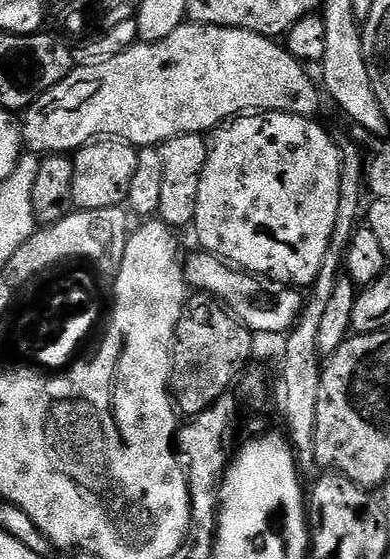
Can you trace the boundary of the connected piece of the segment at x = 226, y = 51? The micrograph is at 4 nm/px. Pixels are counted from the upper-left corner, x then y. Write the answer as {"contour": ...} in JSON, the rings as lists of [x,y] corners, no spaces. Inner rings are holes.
{"contour":[[[186,22],[178,26],[175,30],[171,30],[171,34],[167,34],[167,38],[163,38],[159,42],[155,42],[154,44],[143,44],[136,43],[132,48],[128,48],[123,54],[119,54],[115,58],[111,58],[110,60],[105,60],[102,64],[92,64],[91,66],[87,66],[86,68],[74,67],[73,71],[70,72],[67,78],[63,78],[63,82],[59,82],[55,86],[51,86],[51,90],[47,90],[47,94],[43,94],[39,99],[37,99],[30,108],[24,109],[23,112],[23,123],[21,125],[21,134],[23,137],[23,144],[26,149],[30,153],[33,154],[73,154],[78,150],[85,147],[87,144],[92,144],[102,138],[112,138],[114,140],[123,140],[127,144],[131,144],[134,146],[160,146],[165,143],[165,141],[170,140],[171,138],[175,138],[176,136],[186,136],[187,134],[191,134],[192,132],[196,132],[198,134],[208,133],[210,130],[216,129],[218,126],[224,125],[226,122],[232,121],[234,118],[242,115],[242,114],[256,114],[259,112],[282,112],[283,114],[295,114],[296,116],[308,116],[310,118],[316,117],[318,114],[317,111],[321,108],[321,96],[323,100],[323,92],[319,87],[318,81],[316,79],[313,80],[308,76],[306,65],[302,63],[292,56],[290,52],[288,52],[284,46],[282,46],[276,39],[270,38],[268,36],[261,36],[258,32],[248,32],[247,30],[243,30],[242,28],[224,28],[223,26],[211,26],[210,24],[194,24],[192,22]]]}

